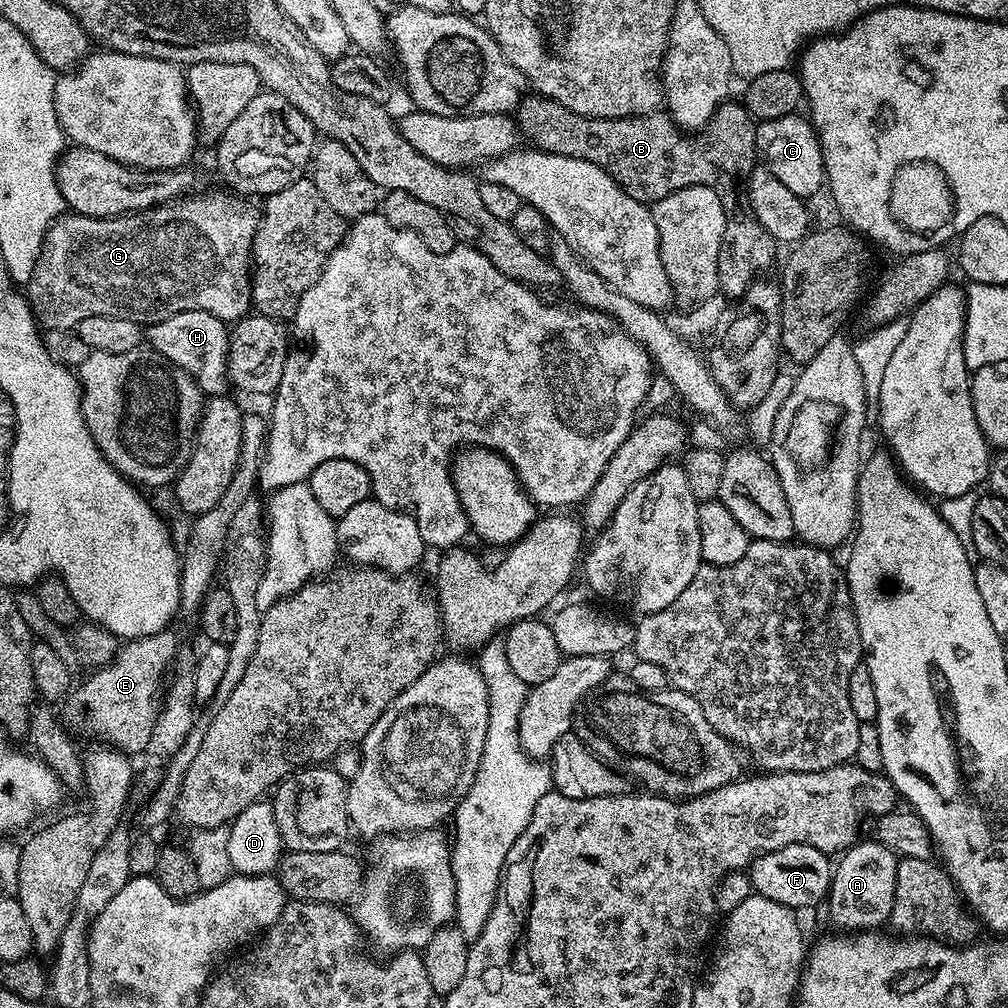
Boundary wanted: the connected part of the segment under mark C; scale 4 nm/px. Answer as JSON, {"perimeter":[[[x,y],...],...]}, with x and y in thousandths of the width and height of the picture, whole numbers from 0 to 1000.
{"perimeter":[[[787,113],[753,120],[750,124],[750,149],[753,158],[766,170],[768,177],[774,178],[790,194],[803,196],[802,194],[808,193],[813,187],[818,186],[817,158],[815,145],[805,118],[795,115]]]}

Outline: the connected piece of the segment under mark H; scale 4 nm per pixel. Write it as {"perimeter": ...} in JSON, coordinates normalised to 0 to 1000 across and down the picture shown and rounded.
{"perimeter":[[[185,308],[169,315],[161,315],[148,322],[144,336],[148,344],[162,357],[185,367],[192,375],[203,394],[221,393],[227,388],[226,376],[226,338],[227,322],[216,316],[211,310],[204,308]]]}

